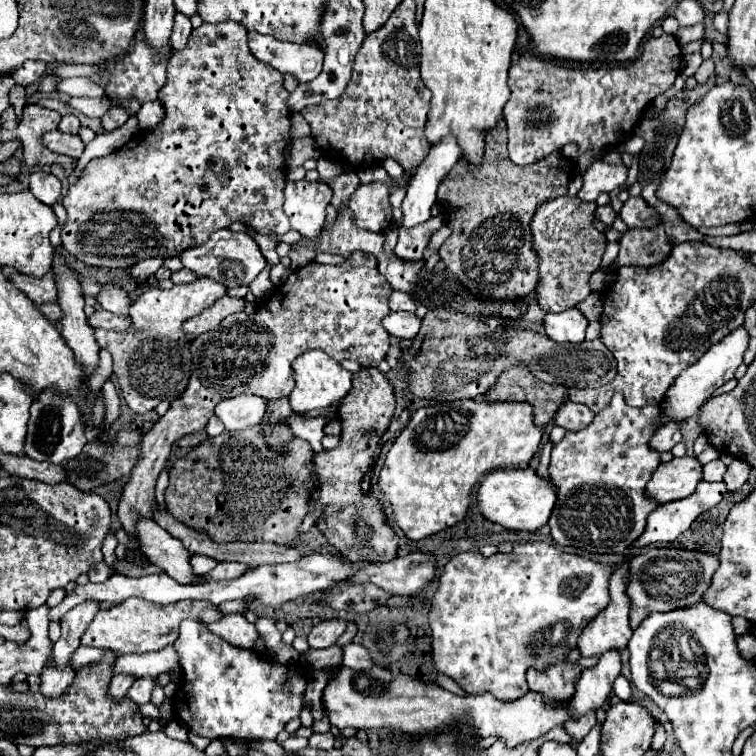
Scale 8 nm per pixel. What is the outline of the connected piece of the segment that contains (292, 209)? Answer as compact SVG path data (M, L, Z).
M287 181L285 213L291 219L291 229L309 239L317 237L325 225L327 205L331 203L331 197L333 191L325 181Z

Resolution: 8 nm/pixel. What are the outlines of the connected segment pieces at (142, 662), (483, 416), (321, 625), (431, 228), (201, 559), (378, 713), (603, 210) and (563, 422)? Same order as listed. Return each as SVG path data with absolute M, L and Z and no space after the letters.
M165 647L159 651L151 653L141 653L141 655L119 655L117 661L113 663L113 673L127 673L133 677L157 677L165 671L173 671L179 667L179 657L173 647Z
M463 399L463 401L449 401L449 403L437 403L437 405L429 405L429 407L421 407L413 413L411 421L407 423L407 427L401 431L401 435L395 439L393 447L389 449L387 457L385 457L385 463L379 471L379 489L383 493L383 497L389 501L391 505L391 511L393 511L393 521L397 523L397 527L407 535L407 539L411 541L419 541L419 539L425 539L429 535L435 535L447 527L453 527L457 523L463 521L463 517L467 515L469 507L471 507L471 499L473 499L473 491L475 487L485 479L485 475L493 469L499 469L499 467L521 467L525 463L529 463L529 459L537 453L539 449L539 443L541 443L541 435L543 435L543 429L537 429L533 425L533 407L529 407L527 403L479 403L475 399Z
M327 619L327 621L319 621L311 633L309 633L309 645L311 649L325 649L331 647L333 643L337 643L337 639L343 635L347 627L347 621L343 619Z
M441 213L413 229L399 229L399 243L395 247L395 255L403 261L419 261L429 243L429 237L445 225L445 220L446 216Z
M193 555L191 565L193 565L193 571L197 575L207 575L217 565L217 561L211 559L211 557L205 557L205 555Z
M615 649L605 651L595 667L585 667L581 671L581 677L575 683L575 693L567 703L561 705L553 705L553 703L545 703L541 693L535 691L527 691L523 697L519 697L517 701L499 701L495 699L491 693L477 693L477 695L469 695L469 697L459 697L443 687L439 687L437 683L425 683L417 677L399 673L395 679L391 675L389 669L383 667L373 667L367 671L355 671L349 667L341 667L339 673L329 681L329 685L323 691L323 699L325 699L325 707L329 711L329 719L331 725L345 729L345 727L353 727L353 729L377 729L377 727L391 727L391 729L399 729L403 733L409 735L431 735L431 733L439 733L445 729L453 729L457 725L463 723L463 719L469 721L469 725L475 729L475 733L479 737L497 737L503 739L507 747L525 743L525 741L533 741L537 737L541 737L543 733L547 733L553 727L565 725L571 719L577 719L589 711L597 711L603 707L603 703L607 701L609 693L613 691L613 681L621 675L621 653Z
M605 205L605 207L597 207L595 215L597 215L597 219L599 219L603 225L607 225L607 227L611 227L611 223L617 219L617 213L613 211L613 207L611 207L611 205Z
M565 401L557 415L555 415L555 423L567 431L579 431L583 427L587 427L593 421L595 413L589 411L589 407L581 405L581 403L573 403L573 401Z

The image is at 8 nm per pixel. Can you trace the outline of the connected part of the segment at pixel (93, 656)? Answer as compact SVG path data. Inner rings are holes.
M79 645L77 651L75 651L73 657L71 657L71 667L73 667L75 671L79 671L79 669L83 669L83 667L87 667L87 665L99 663L99 661L103 659L103 653L105 653L105 649L83 647L83 645Z

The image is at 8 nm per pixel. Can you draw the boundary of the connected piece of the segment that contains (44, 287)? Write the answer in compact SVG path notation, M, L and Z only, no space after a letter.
M13 273L11 283L21 293L25 293L35 305L41 305L41 303L47 303L47 301L55 299L53 273L47 273L43 279L35 279L35 277L29 277L29 275L23 275L23 273Z

